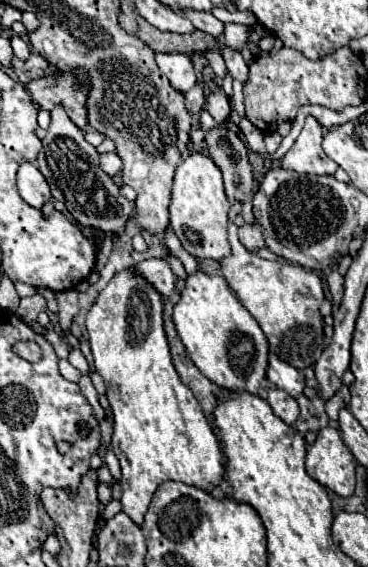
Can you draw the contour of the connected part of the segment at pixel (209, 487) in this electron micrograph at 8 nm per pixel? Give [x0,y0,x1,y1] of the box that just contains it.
[85,269,223,525]

